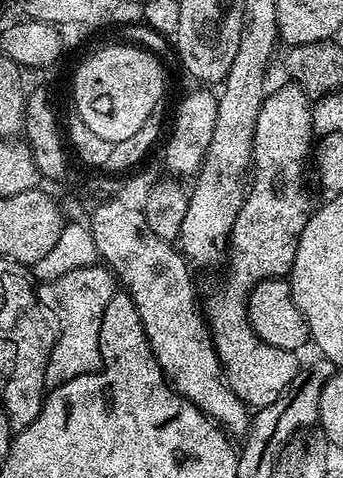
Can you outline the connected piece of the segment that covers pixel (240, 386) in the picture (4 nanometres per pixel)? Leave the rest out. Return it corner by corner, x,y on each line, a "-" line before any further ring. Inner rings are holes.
241,226
241,234
234,230
229,233
227,247
227,263
229,275
225,278
225,291
221,298
213,298
207,306
209,331
213,333
213,343
221,361
221,369
226,382
250,408
260,408
271,404
280,394
285,393
299,377
297,370
298,355
291,350
271,348
255,332
249,323
249,307
247,295
255,284
268,278
285,278
292,268
289,258
267,258
259,256
253,248
253,240
247,230

